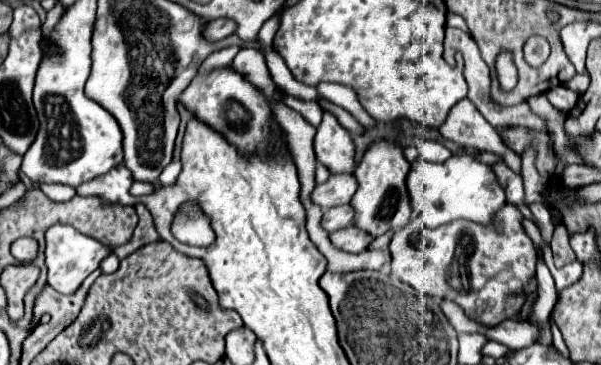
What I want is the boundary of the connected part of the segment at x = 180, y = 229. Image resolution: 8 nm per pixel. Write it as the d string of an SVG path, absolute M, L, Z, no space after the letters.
M183 203L171 223L171 233L185 245L211 245L215 231L197 203Z

